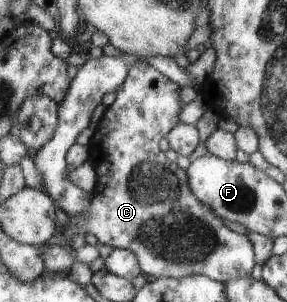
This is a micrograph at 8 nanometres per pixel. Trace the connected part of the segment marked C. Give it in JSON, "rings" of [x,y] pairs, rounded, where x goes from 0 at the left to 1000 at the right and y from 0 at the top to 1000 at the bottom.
{"rings":[[[481,195],[456,215],[443,265],[408,295],[401,334],[369,361],[373,377],[345,427],[331,430],[310,483],[314,530],[334,570],[317,685],[275,719],[240,715],[233,758],[199,765],[164,798],[164,811],[244,821],[240,798],[261,778],[324,778],[355,811],[463,831],[484,858],[495,907],[519,924],[634,924],[666,911],[714,911],[791,940],[819,924],[875,917],[875,897],[889,884],[882,805],[854,778],[819,772],[791,745],[777,745],[777,725],[721,672],[679,649],[662,626],[652,566],[589,533],[554,480],[561,460],[582,457],[631,407],[631,361],[652,341],[631,338],[624,301],[631,285],[582,262],[505,195]]]}

